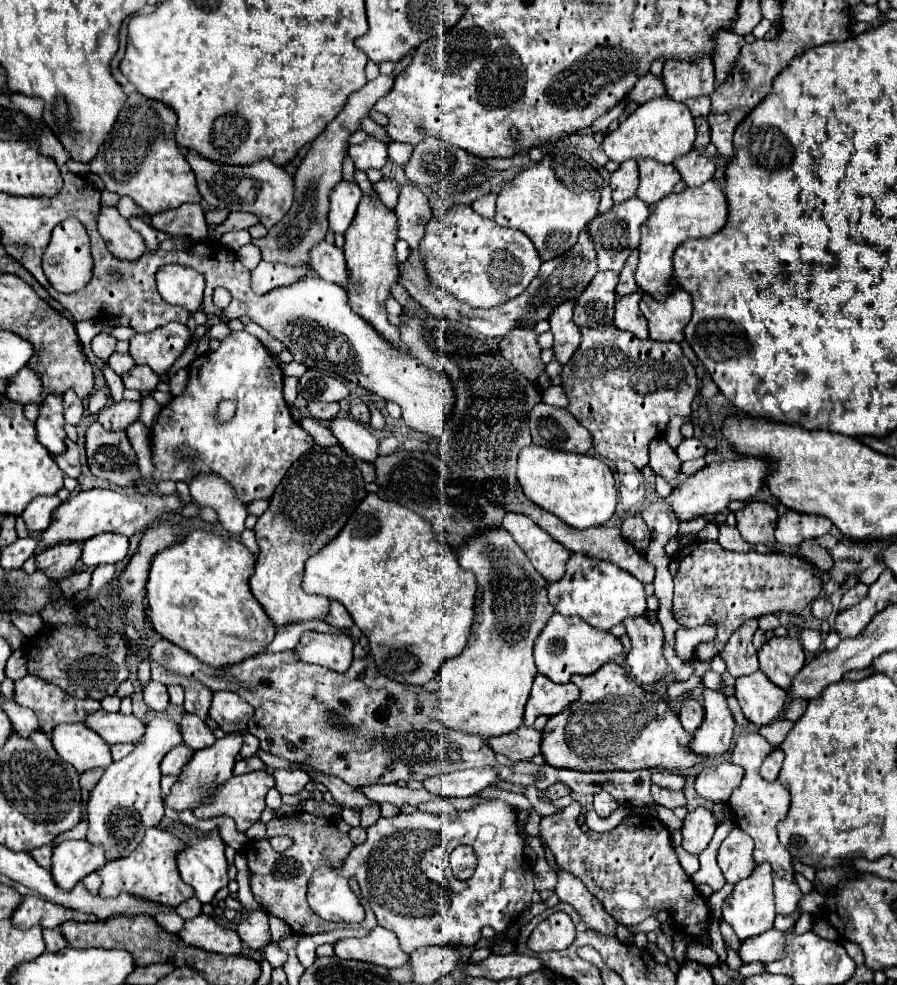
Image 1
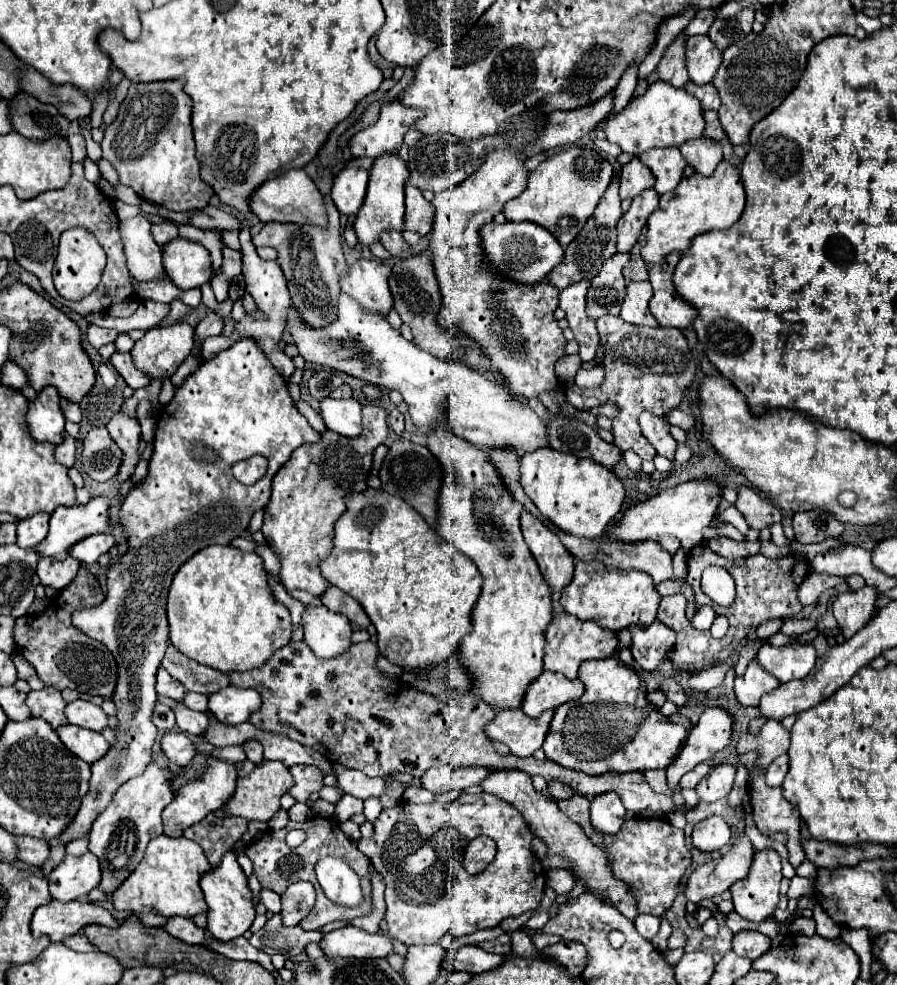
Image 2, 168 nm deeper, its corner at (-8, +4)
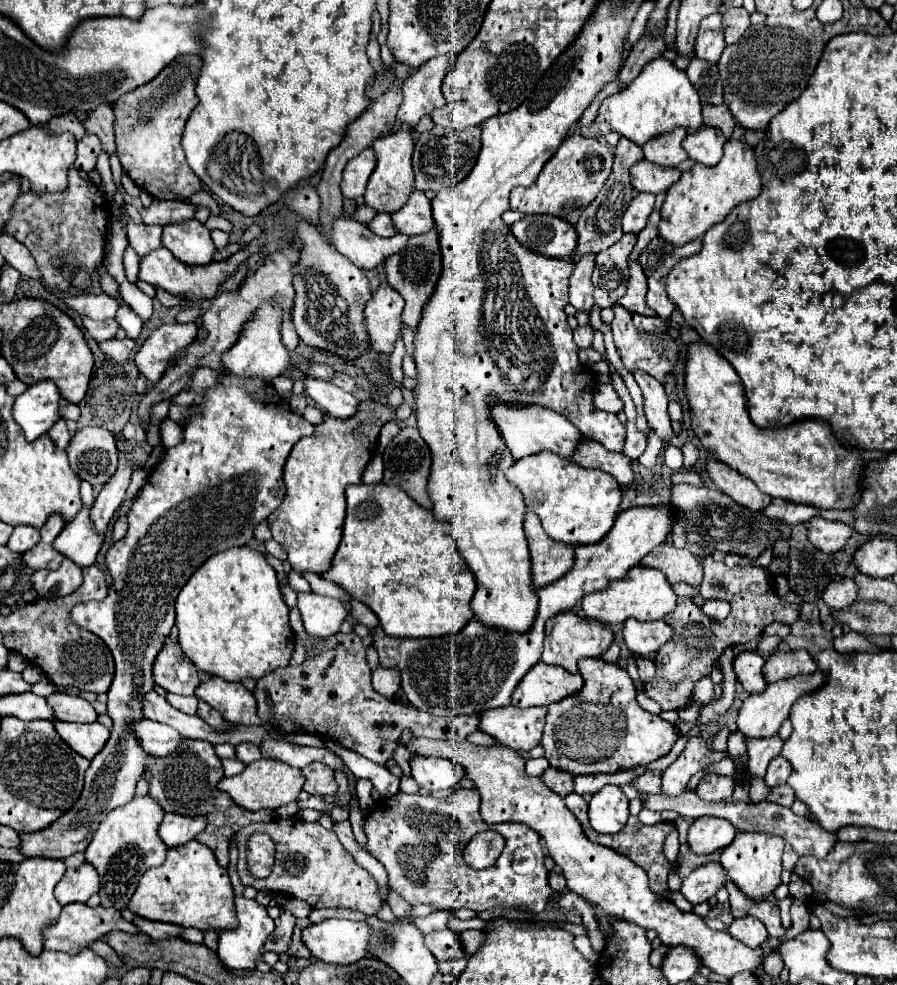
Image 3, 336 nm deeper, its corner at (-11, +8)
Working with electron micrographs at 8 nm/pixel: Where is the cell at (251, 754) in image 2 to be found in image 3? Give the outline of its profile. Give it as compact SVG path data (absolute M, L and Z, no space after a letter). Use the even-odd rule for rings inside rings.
M246 742L246 744L238 744L236 746L236 758L242 760L244 764L250 764L250 762L258 760L260 756L262 756L262 752L260 752L260 748L256 744Z

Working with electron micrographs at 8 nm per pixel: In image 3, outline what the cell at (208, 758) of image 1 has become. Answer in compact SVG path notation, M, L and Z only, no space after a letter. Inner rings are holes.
M168 812L160 824L160 838L168 848L178 844L186 844L198 832L206 828L206 816L182 816L176 812Z

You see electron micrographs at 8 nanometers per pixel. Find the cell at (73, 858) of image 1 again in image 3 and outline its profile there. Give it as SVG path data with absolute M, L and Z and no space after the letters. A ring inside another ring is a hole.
M90 862L80 868L66 868L62 880L56 884L56 900L64 906L70 902L86 902L100 888L100 878Z

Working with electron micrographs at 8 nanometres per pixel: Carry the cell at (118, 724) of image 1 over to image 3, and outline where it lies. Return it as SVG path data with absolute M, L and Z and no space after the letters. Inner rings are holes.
M54 692L46 700L50 700L50 704L54 704L56 720L64 720L64 722L94 722L98 718L98 714L92 708L92 704L86 702L80 696L68 696L68 694Z

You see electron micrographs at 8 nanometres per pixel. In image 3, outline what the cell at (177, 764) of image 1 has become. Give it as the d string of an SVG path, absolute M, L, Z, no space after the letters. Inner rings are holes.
M146 718L138 724L138 740L152 756L168 756L182 744L182 736L174 728Z

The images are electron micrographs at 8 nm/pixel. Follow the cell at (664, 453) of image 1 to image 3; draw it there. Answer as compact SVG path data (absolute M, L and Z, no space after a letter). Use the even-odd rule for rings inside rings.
M634 372L634 378L642 390L644 396L644 412L648 418L650 428L658 434L658 438L668 444L674 436L672 426L670 426L670 418L666 412L668 406L668 396L662 384L658 384L650 374L646 372Z

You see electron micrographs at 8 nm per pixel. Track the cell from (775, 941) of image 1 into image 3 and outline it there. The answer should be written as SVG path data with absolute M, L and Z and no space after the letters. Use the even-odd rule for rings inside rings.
M744 916L744 918L734 920L728 928L728 934L750 948L760 948L768 940L768 932L766 932L764 924L752 916Z

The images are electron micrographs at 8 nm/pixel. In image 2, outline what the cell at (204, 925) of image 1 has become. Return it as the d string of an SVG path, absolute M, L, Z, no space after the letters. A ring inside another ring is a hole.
M175 916L175 918L167 918L167 922L161 926L167 934L187 942L187 944L203 944L205 942L205 930L197 928L193 924L193 920L189 918L181 918L181 916Z

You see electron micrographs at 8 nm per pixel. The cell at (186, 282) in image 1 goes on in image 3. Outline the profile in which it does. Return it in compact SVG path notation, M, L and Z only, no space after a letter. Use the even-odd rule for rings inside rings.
M198 220L164 226L162 246L166 246L176 260L188 266L208 266L214 260L216 252L210 230Z

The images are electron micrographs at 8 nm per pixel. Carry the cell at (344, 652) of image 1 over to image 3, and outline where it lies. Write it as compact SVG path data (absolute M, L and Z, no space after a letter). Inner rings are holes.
M314 592L298 594L298 608L302 614L304 630L316 638L330 638L340 632L348 612L336 598L320 596Z

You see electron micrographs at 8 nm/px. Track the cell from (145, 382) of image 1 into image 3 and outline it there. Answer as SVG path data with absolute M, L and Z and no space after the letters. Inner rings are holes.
M112 338L112 340L106 340L106 342L98 344L98 346L100 346L100 350L102 350L106 356L114 358L116 362L126 362L126 360L130 358L130 352L132 352L132 348L134 348L136 344L134 344L134 340L130 340L130 338L124 338L124 340Z

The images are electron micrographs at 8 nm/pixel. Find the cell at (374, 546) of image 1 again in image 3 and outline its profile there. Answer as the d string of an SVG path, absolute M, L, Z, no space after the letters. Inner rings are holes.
M380 482L380 484L358 484L358 486L350 486L350 488L346 488L346 500L348 500L348 510L346 510L346 520L344 520L342 544L338 546L338 552L334 554L334 564L322 576L326 580L336 582L338 586L342 586L356 600L364 602L378 616L382 630L388 636L392 636L392 638L436 638L436 636L446 636L446 634L460 632L472 620L470 600L472 600L472 596L476 592L476 580L474 580L474 574L470 572L468 564L462 560L462 556L460 556L460 552L456 548L456 542L452 540L450 534L446 534L444 528L448 528L448 524L446 522L438 522L430 510L422 508L420 504L416 504L402 488L388 486L384 482Z

